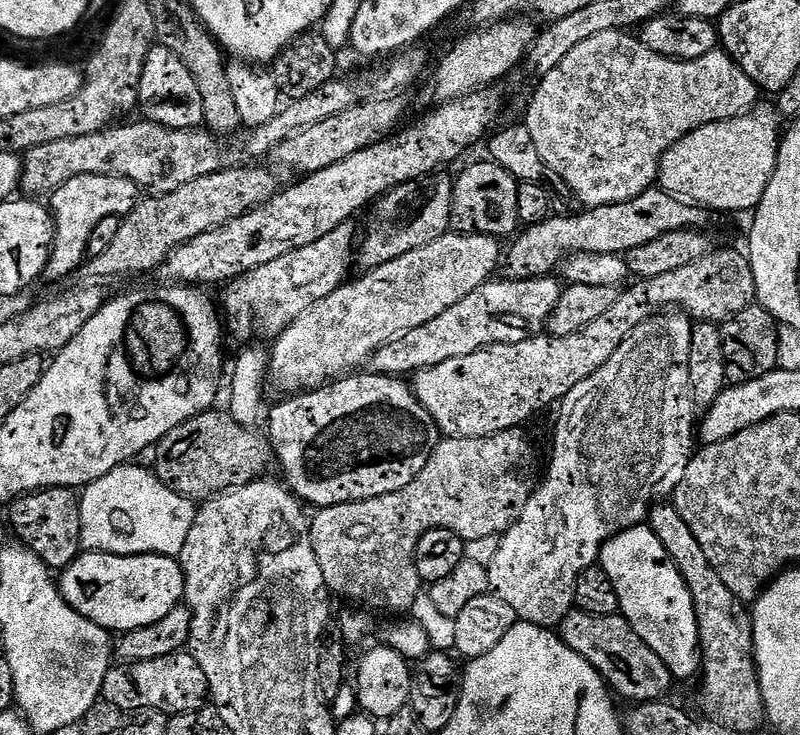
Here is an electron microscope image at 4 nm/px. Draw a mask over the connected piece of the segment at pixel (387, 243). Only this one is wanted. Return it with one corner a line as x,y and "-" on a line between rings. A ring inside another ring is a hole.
433,174
423,180
411,180
392,189
387,196
381,196
374,211
380,217
372,224
368,237
363,237
362,252
372,259
393,260
410,250
418,250
438,238
449,235
452,227
452,185
453,177

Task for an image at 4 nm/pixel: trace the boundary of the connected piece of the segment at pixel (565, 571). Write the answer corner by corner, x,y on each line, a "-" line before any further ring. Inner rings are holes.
661,314
647,320
645,324
638,326
638,330
634,330
626,342
622,342
622,346
618,346
618,350
614,351
614,358
610,358
610,362
606,362
602,370
586,378
586,382
578,382
578,386
574,386
574,390
570,390
570,394
566,394
563,400
559,401
560,421
556,424
556,437
552,440
552,461
548,464
548,477
545,478
544,485
537,492
535,489
529,495
526,506
515,524
500,536
497,553
487,566
491,591
500,596
502,602
514,606
517,617
523,623
537,624
539,628
549,630
559,626
567,618
569,612
573,611
578,578
591,564
599,561
600,551
607,540
613,540
620,532
641,527
649,519
657,501
671,497
676,487
682,482
686,474
686,466
694,455
692,423
695,422
696,411
698,411
698,405
696,399
692,397
690,386
690,338
693,327
693,321
684,314

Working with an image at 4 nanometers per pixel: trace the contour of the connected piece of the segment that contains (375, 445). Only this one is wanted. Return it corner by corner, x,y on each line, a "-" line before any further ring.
348,374
335,382
329,382
321,387
305,391
303,394
293,395
291,398
284,398
288,400
282,401
276,409
273,410
272,408
267,413
266,430
268,428
268,433
266,433
266,436
270,441
275,463
277,460
280,463
281,470
284,471
283,483
288,491
305,505
316,504
315,507
321,509
348,504
351,500
369,500
370,498
378,498
382,494
394,494
394,490
402,490
402,486
406,486
409,482
414,482
414,478
418,478
422,466
426,466
426,462
430,462
430,454
441,442
440,427
436,425
431,414
418,402
415,391
409,385
408,388
404,385
407,383
403,379
375,374
369,374
369,376
356,375
360,374

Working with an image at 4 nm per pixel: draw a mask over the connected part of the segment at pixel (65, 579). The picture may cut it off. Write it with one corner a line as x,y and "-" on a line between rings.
84,550
76,557
75,562
59,573
58,587
64,600
74,610
78,610
78,614
90,618
90,622
107,628
113,634
138,630
142,626
150,626
150,622
162,622
162,618
166,618
170,610
181,607
185,599
184,570
180,568
179,559
158,554
119,556
109,552

